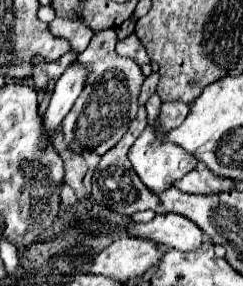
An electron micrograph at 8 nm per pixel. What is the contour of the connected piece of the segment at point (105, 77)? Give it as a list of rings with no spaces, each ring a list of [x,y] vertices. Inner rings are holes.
[[[103,30],[101,34],[95,34],[87,50],[77,56],[77,62],[87,66],[89,76],[73,110],[63,120],[65,142],[77,154],[93,150],[93,146],[97,154],[105,154],[123,138],[129,122],[137,114],[137,96],[143,84],[143,74],[131,58],[123,58],[115,52],[115,44],[115,30]]]

